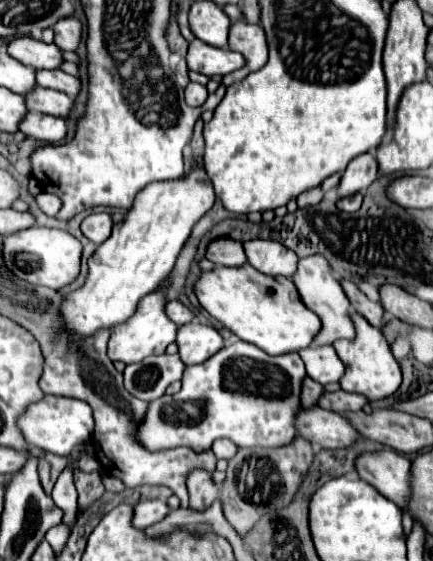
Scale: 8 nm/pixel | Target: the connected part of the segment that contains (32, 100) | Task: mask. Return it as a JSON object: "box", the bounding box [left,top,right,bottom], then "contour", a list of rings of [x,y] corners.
{"box":[25,87,75,119],"contour":[[[37,87],[33,93],[25,95],[25,101],[29,111],[39,111],[39,113],[47,113],[63,119],[67,119],[75,109],[75,101],[71,97],[53,89],[43,89],[43,87]]]}

